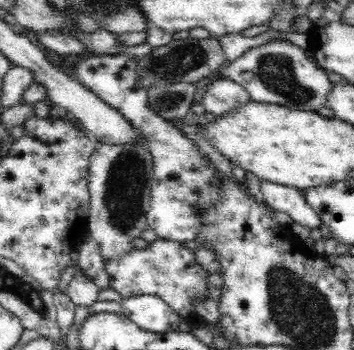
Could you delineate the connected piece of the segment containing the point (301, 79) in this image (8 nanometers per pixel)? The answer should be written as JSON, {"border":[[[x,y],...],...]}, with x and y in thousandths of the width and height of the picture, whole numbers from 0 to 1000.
{"border":[[[805,111],[766,114],[737,131],[701,140],[636,203],[607,217],[655,220],[703,263],[712,289],[726,294],[763,294],[816,311],[887,320],[921,303],[924,277],[941,260],[946,237],[929,223],[921,200],[898,183],[893,166],[879,166],[879,157],[867,154],[867,140]]]}

